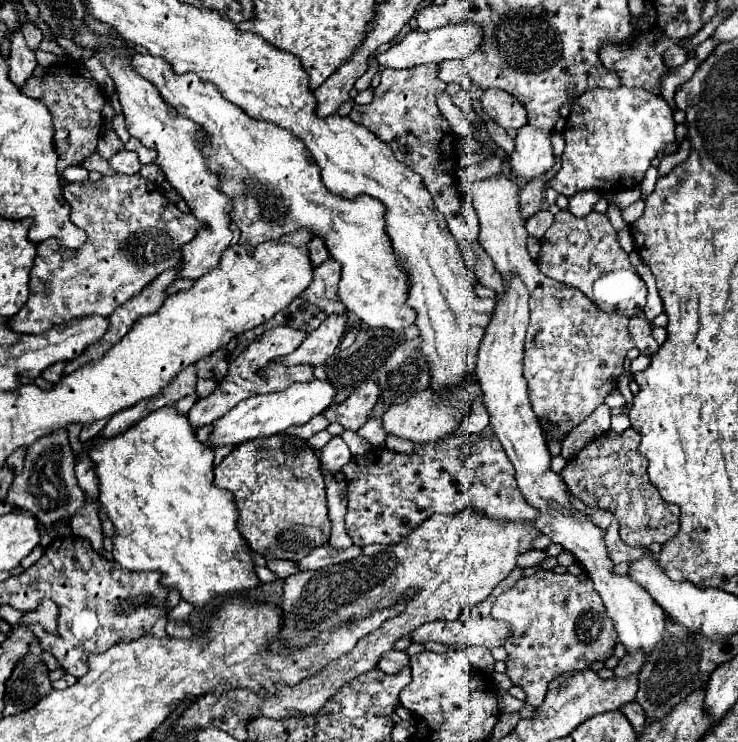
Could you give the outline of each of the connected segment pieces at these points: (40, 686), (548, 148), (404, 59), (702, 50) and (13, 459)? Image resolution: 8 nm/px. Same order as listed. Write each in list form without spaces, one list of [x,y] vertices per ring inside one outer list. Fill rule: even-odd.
[[[32,640],[28,654],[14,666],[10,678],[6,680],[4,716],[24,712],[42,700],[52,690],[48,672],[50,670],[42,660],[42,648],[38,640]]]
[[[530,124],[522,126],[516,136],[516,148],[510,156],[510,168],[518,178],[530,182],[542,178],[554,166],[550,134]]]
[[[472,22],[448,24],[448,26],[442,26],[442,28],[436,28],[436,30],[430,30],[430,32],[412,30],[412,32],[406,34],[406,38],[396,42],[392,48],[376,54],[376,62],[382,68],[412,68],[412,66],[418,66],[418,64],[442,62],[442,60],[428,60],[428,58],[462,60],[462,58],[470,56],[472,52],[476,52],[480,48],[480,42],[482,42],[482,28],[478,24],[472,24]]]
[[[708,38],[706,42],[702,42],[702,44],[698,46],[698,50],[696,50],[696,60],[698,60],[698,62],[704,62],[704,60],[712,54],[714,48],[716,48],[716,42],[714,42],[712,38]]]
[[[18,448],[18,450],[12,452],[12,456],[6,460],[6,464],[8,464],[10,470],[14,472],[14,476],[22,474],[22,468],[24,468],[24,454],[26,454],[26,448]]]

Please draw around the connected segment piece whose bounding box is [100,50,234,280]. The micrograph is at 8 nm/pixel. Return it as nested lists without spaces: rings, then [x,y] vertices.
[[[102,50],[100,60],[108,68],[112,80],[116,82],[116,92],[120,96],[120,104],[126,116],[126,128],[130,136],[138,138],[146,148],[156,150],[158,154],[156,164],[166,174],[168,182],[186,200],[192,214],[206,224],[198,230],[198,236],[182,248],[184,268],[180,276],[196,280],[220,264],[222,252],[228,248],[232,240],[230,212],[234,208],[232,206],[234,200],[220,190],[218,174],[214,174],[206,164],[206,156],[202,152],[202,146],[206,142],[206,132],[202,132],[198,124],[178,114],[174,108],[170,108],[170,104],[166,104],[162,96],[158,96],[158,90],[128,66],[126,50]]]

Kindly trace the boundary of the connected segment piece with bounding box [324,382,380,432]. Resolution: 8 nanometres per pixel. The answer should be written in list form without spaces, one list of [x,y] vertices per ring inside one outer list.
[[[364,382],[360,384],[360,388],[356,388],[352,392],[350,398],[346,398],[342,404],[338,406],[330,406],[324,416],[330,420],[330,422],[338,422],[342,424],[346,430],[352,430],[352,432],[358,432],[358,428],[362,428],[368,418],[370,418],[370,412],[376,404],[380,396],[380,388],[374,384],[374,382]]]

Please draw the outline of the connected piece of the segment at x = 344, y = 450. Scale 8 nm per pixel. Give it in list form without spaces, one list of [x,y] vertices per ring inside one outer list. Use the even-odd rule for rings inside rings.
[[[334,436],[320,452],[320,460],[322,460],[322,468],[330,474],[330,476],[338,476],[342,472],[342,466],[346,464],[346,460],[352,458],[348,446],[344,444],[344,440],[340,436]]]

